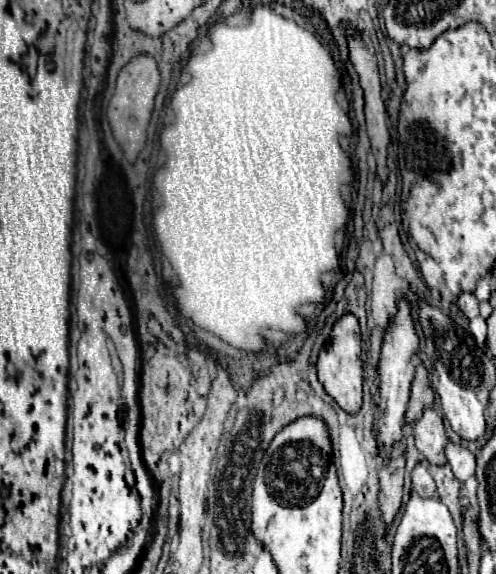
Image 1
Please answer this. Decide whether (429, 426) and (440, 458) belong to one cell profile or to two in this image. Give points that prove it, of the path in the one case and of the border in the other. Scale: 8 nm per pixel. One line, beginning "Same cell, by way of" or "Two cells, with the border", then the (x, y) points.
Same cell, by way of (437, 434), (434, 457)

